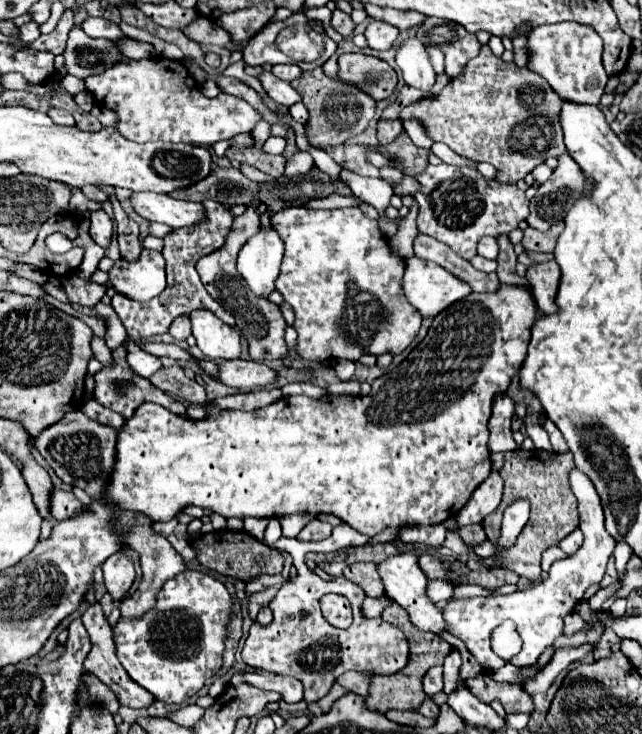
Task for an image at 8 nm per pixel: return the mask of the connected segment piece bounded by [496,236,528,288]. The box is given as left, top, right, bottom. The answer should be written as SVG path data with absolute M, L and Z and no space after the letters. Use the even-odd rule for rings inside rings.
M500 236L498 238L498 246L500 246L500 254L498 254L498 278L502 284L516 284L516 286L526 286L528 288L528 280L524 276L516 274L516 254L514 248L508 240L508 236Z

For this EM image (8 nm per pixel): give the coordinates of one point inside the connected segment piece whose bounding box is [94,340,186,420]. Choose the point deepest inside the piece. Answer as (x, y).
(118, 388)

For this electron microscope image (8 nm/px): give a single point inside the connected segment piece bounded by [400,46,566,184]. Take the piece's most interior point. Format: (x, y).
(495, 112)

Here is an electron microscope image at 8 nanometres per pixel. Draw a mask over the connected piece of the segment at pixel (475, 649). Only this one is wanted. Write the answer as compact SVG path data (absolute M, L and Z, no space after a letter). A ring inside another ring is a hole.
M578 468L570 470L570 488L578 500L578 512L580 512L580 530L584 532L584 544L576 554L572 554L566 560L556 560L550 568L550 574L540 584L514 592L514 594L498 594L490 598L458 598L450 600L444 608L444 618L448 624L448 630L458 636L466 648L476 656L476 660L486 670L498 670L506 662L492 654L490 650L490 634L492 630L502 624L504 620L512 620L518 626L518 634L524 642L522 650L512 658L514 666L532 666L540 658L546 646L550 646L558 636L562 636L564 628L564 612L572 612L572 606L578 604L578 600L584 596L586 588L590 584L600 584L606 572L606 562L612 556L614 550L614 538L604 530L604 514L600 506L600 496L590 482L590 478L580 472Z

